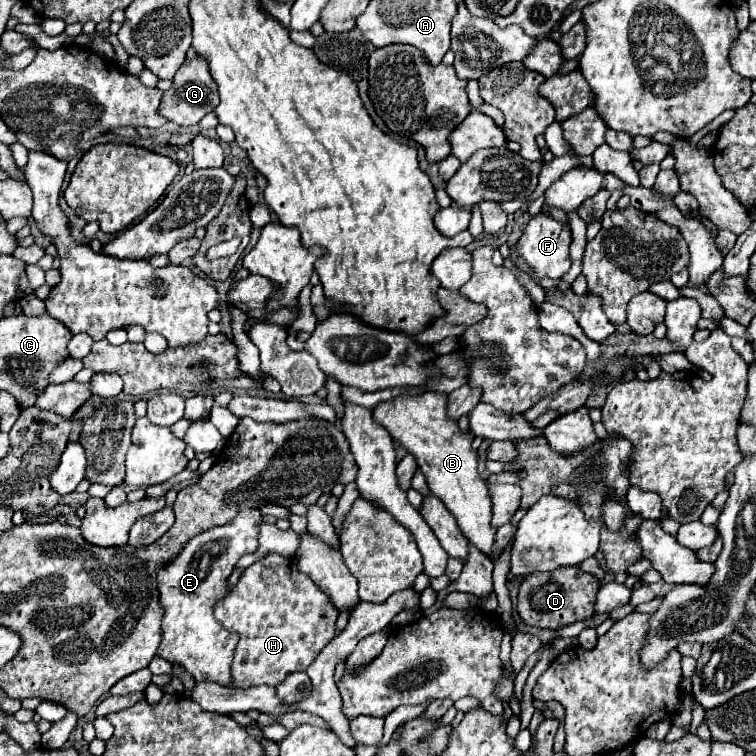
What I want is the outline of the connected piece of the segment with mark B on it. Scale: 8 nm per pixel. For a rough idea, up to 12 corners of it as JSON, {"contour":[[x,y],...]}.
{"contour":[[446,393],[400,395],[374,419],[418,461],[464,537],[496,553],[472,431]]}

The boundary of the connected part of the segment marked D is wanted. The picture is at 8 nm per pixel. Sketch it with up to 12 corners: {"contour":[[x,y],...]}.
{"contour":[[580,567],[526,575],[518,615],[560,629],[594,615],[600,581]]}

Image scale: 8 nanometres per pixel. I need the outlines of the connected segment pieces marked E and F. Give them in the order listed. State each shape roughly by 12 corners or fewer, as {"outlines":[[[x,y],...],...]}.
{"outlines":[[[258,509],[210,527],[158,571],[158,657],[230,687],[238,633],[214,619]],[[546,213],[528,221],[520,257],[560,279],[572,265],[568,225]]]}

